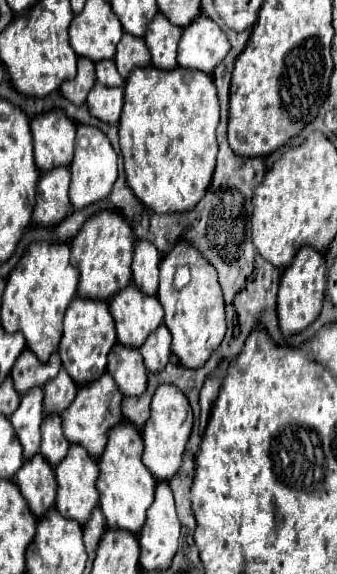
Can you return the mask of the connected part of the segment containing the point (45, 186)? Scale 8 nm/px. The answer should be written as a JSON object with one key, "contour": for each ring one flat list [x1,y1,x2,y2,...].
{"contour":[[56,167,52,171,42,173,38,181,36,191,36,207,34,207,34,223,50,227,64,221,70,213,70,199,68,199,68,187,70,187,70,169,68,167]]}

